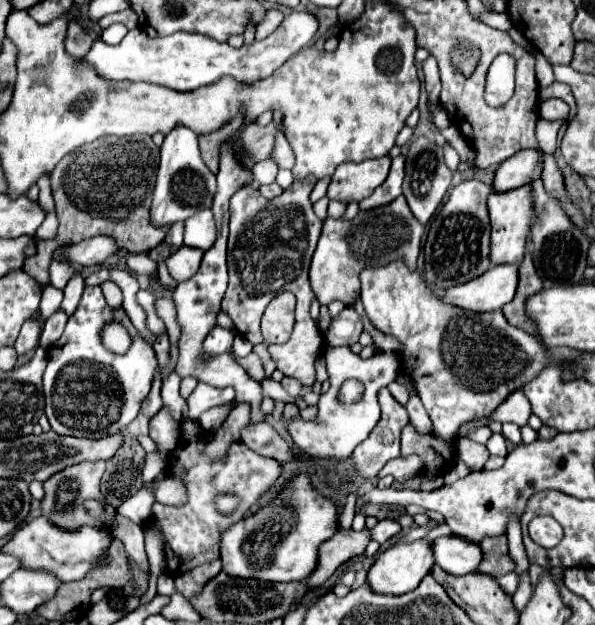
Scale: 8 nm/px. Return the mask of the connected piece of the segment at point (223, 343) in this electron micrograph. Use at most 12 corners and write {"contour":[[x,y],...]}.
{"contour":[[216,325],[204,341],[206,353],[230,353],[234,335]]}

